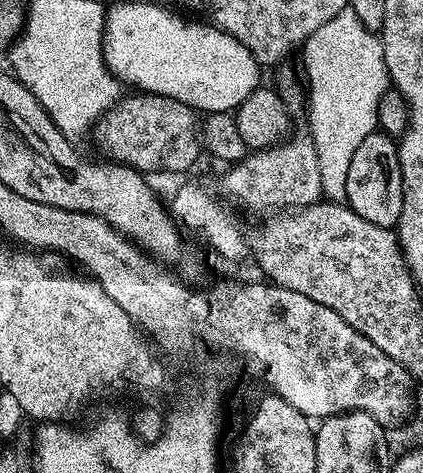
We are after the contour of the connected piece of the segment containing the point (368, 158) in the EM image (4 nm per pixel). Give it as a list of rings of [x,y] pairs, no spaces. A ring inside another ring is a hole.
[[[376,130],[360,142],[356,154],[352,154],[352,163],[348,166],[348,186],[346,187],[347,208],[351,208],[364,222],[372,222],[372,226],[393,229],[398,223],[404,206],[404,190],[402,175],[398,161],[398,145],[395,137]]]

